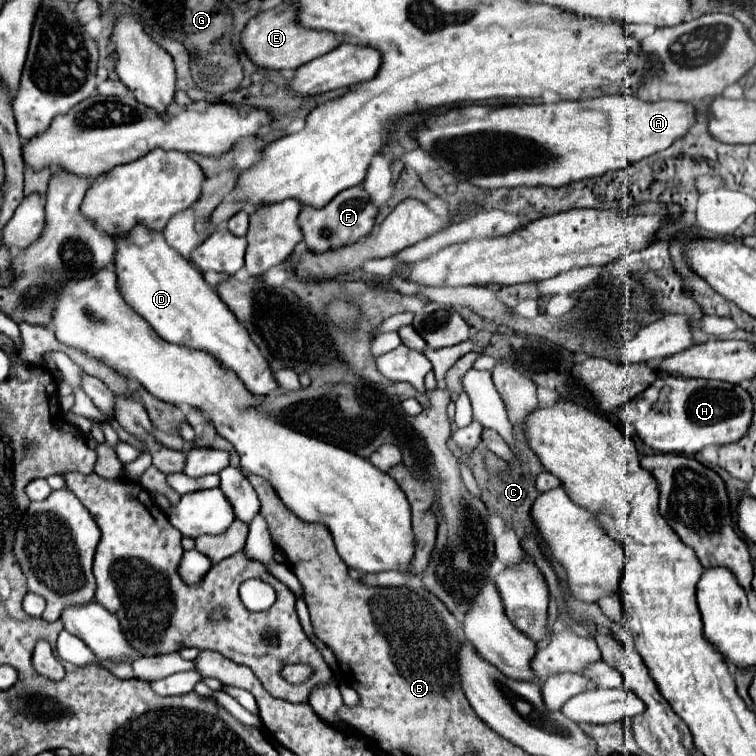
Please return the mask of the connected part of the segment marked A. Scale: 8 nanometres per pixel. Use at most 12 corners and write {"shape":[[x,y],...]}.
{"shape":[[678,100],[464,106],[414,136],[484,190],[564,186],[666,150]]}

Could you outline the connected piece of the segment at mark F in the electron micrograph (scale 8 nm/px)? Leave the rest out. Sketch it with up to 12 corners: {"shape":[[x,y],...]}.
{"shape":[[364,186],[304,206],[306,248],[324,252],[372,232],[378,206]]}

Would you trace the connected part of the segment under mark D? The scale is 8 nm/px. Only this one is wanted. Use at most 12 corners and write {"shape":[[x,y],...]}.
{"shape":[[136,226],[118,238],[124,300],[160,338],[214,352],[254,396],[278,388],[202,272]]}

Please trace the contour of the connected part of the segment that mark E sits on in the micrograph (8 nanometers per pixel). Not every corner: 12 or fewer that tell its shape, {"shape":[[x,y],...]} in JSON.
{"shape":[[280,4],[250,18],[246,56],[266,70],[296,70],[344,36],[296,24]]}

